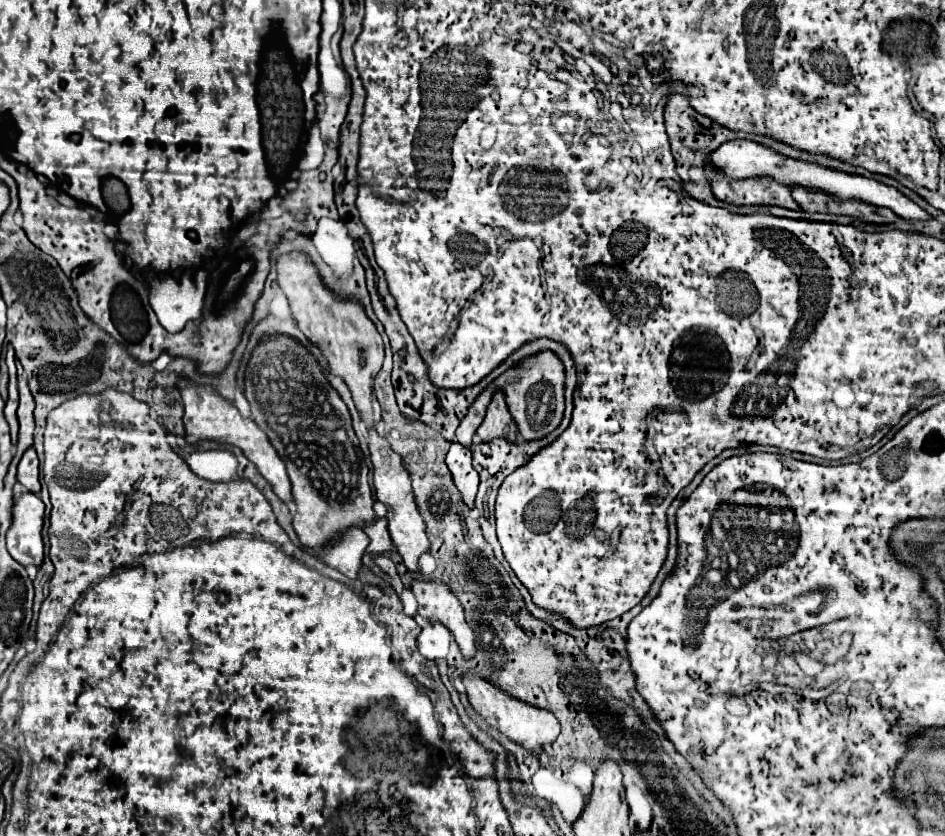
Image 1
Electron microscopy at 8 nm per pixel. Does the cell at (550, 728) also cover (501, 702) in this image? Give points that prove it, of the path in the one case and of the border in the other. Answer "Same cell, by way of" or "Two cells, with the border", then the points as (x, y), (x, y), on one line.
Same cell, by way of (507, 718)

